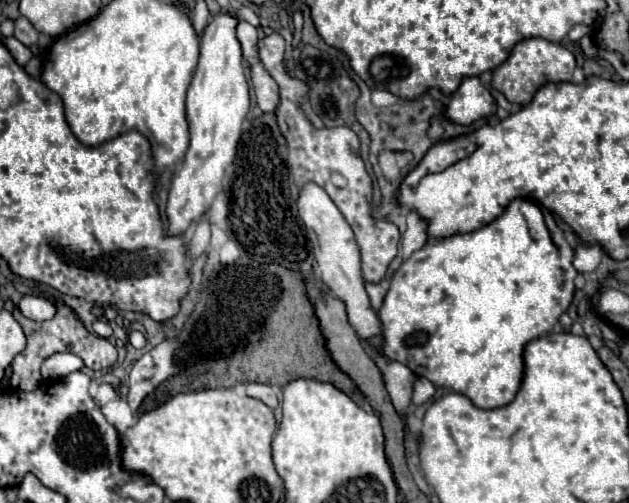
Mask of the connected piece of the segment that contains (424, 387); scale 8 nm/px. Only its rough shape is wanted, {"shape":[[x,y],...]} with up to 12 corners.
{"shape":[[428,378],[414,380],[412,404],[424,404],[436,392]]}

